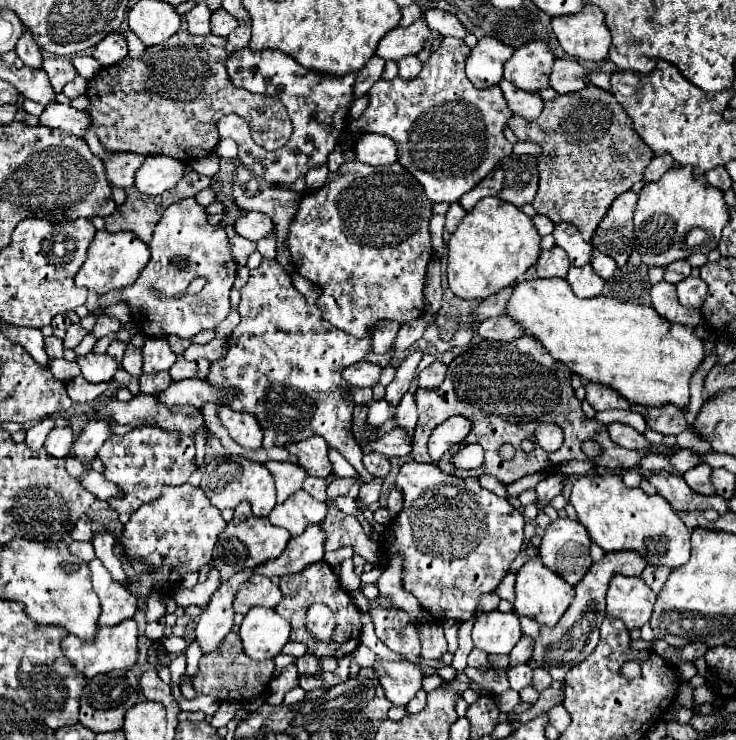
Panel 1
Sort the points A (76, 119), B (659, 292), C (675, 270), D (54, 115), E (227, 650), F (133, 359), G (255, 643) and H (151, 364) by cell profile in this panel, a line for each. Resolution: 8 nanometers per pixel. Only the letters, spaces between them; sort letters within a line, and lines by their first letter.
A D
B
C
E
F
G
H

